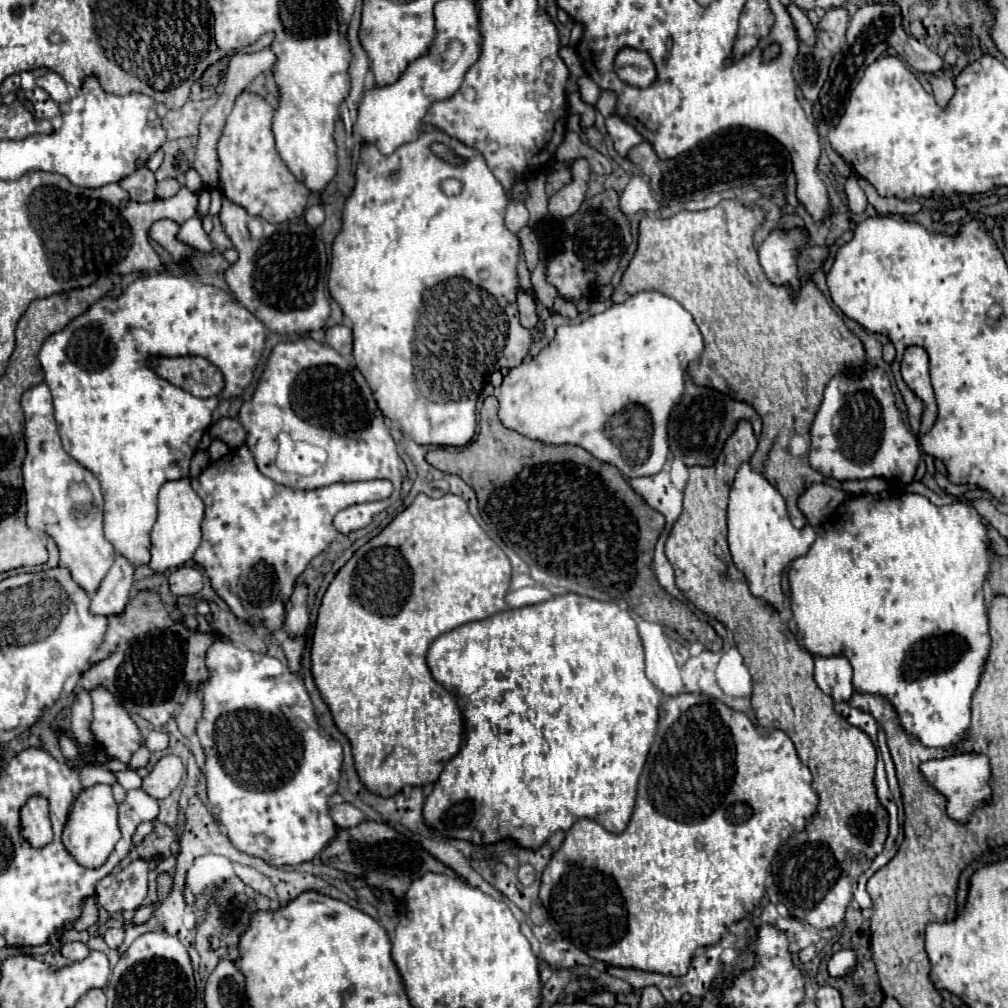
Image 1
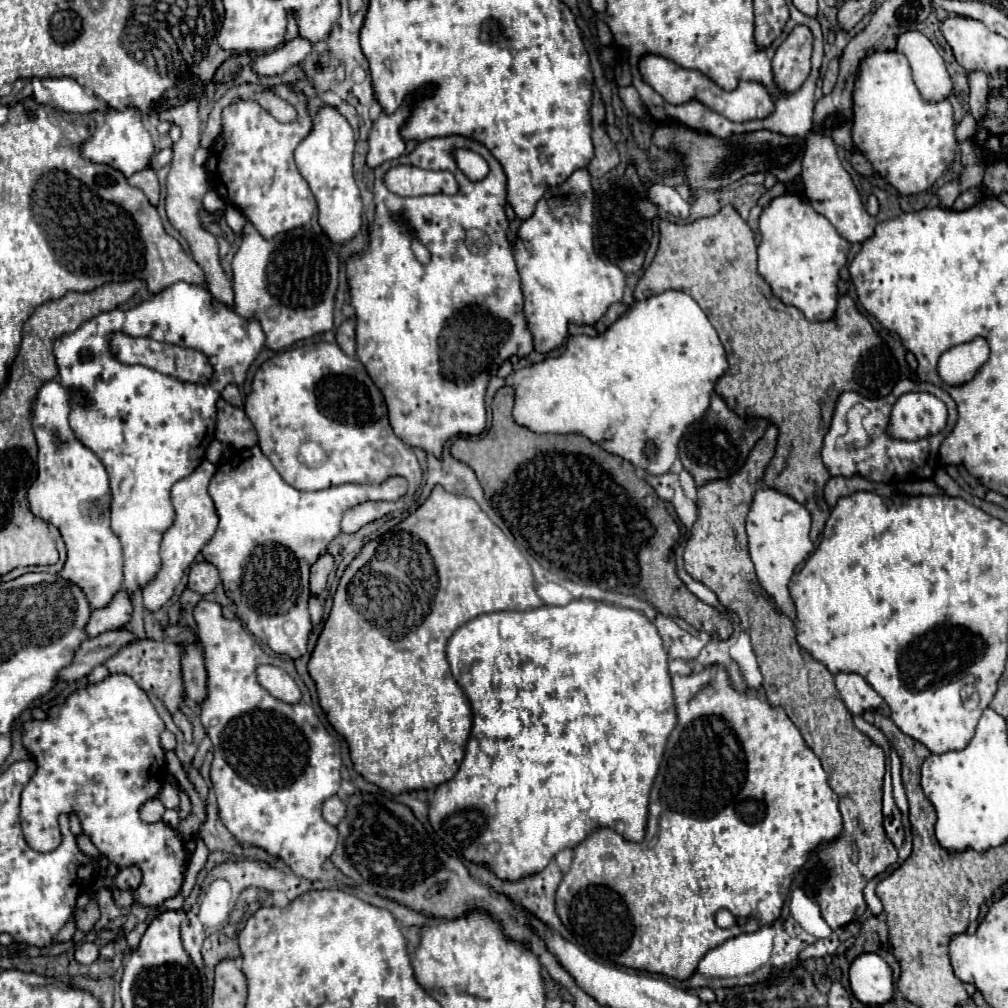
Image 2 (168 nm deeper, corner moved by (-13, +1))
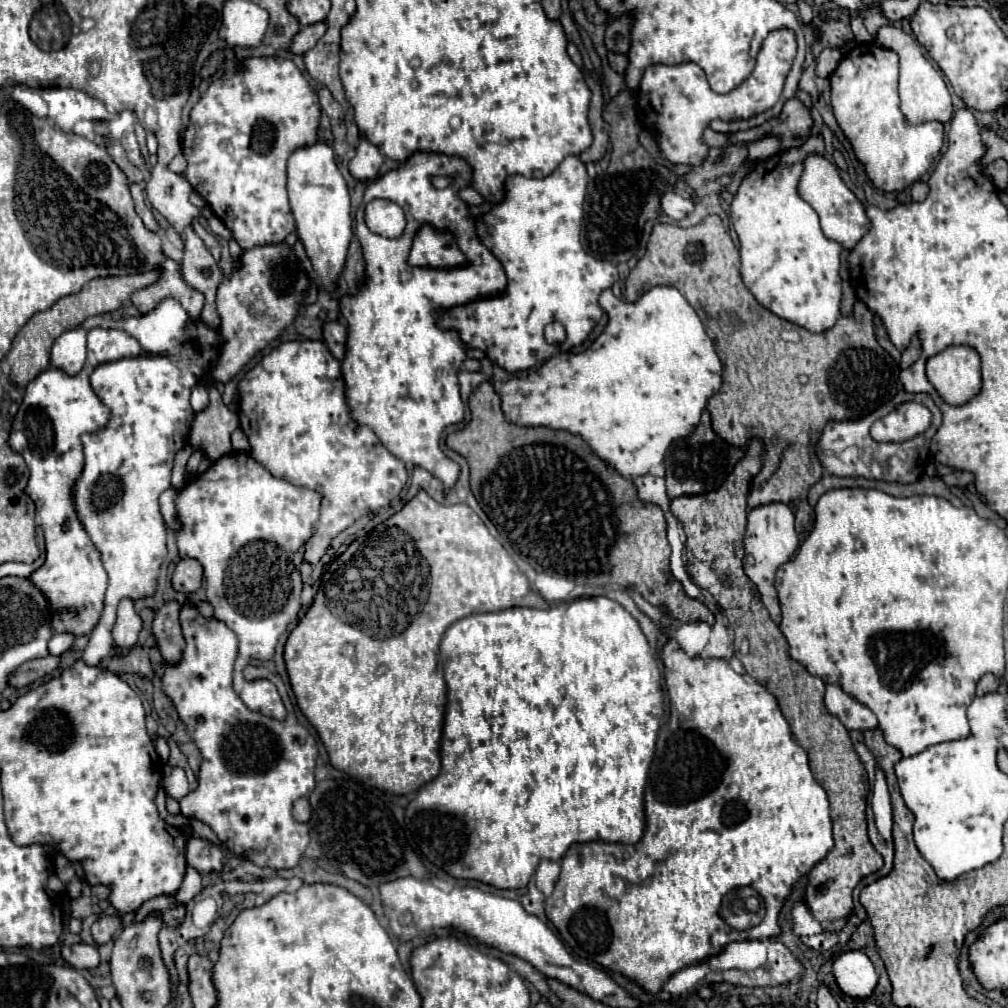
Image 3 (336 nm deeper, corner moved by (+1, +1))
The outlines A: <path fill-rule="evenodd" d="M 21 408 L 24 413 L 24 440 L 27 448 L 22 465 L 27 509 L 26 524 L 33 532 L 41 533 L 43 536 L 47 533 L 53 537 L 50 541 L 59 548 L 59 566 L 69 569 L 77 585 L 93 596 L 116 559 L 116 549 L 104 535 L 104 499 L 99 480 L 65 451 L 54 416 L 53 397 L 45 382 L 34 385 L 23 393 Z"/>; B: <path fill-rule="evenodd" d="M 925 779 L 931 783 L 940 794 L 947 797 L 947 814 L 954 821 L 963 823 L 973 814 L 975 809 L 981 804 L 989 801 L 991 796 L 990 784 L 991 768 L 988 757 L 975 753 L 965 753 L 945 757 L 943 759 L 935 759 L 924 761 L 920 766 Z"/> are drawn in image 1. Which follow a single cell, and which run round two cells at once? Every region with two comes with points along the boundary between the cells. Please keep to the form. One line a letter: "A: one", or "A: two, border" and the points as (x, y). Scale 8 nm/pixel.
A: one
B: one

